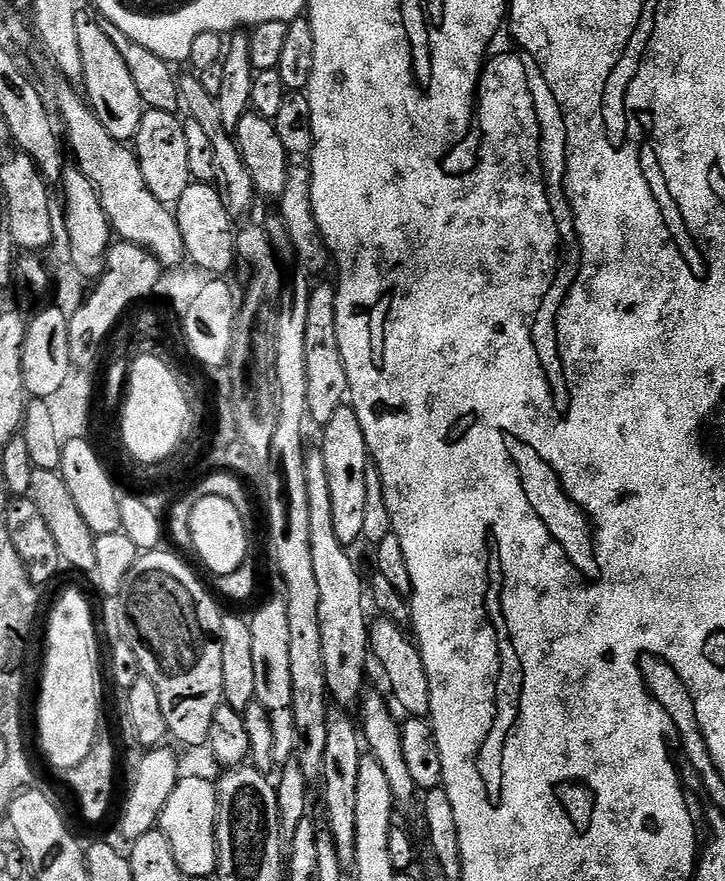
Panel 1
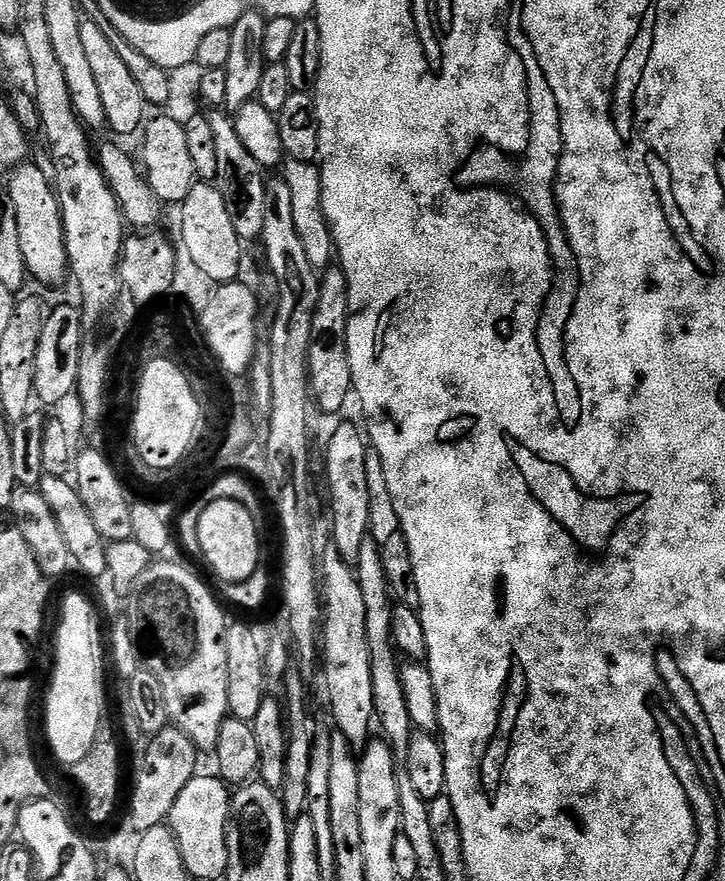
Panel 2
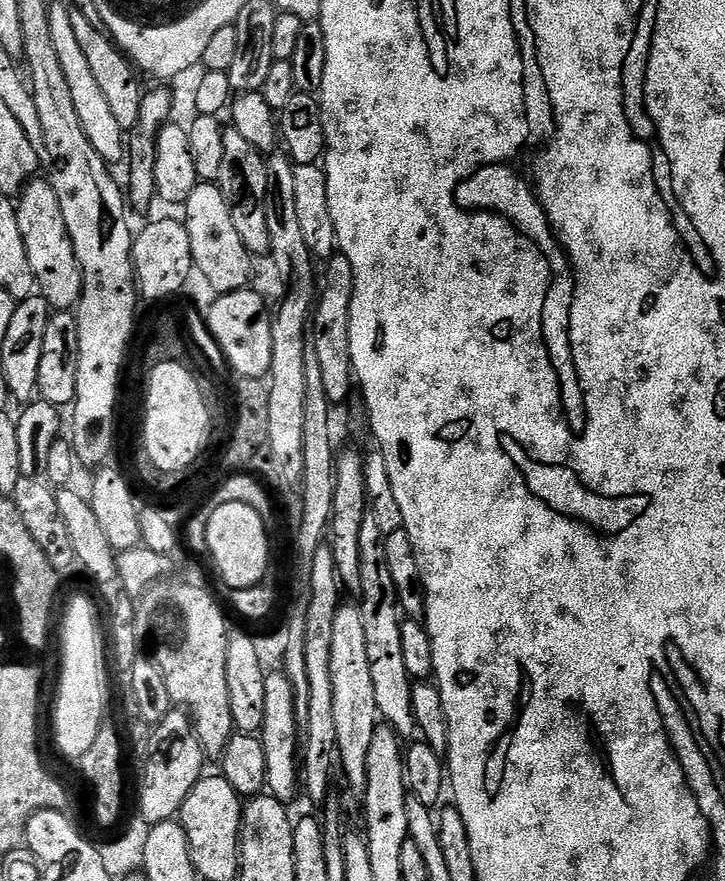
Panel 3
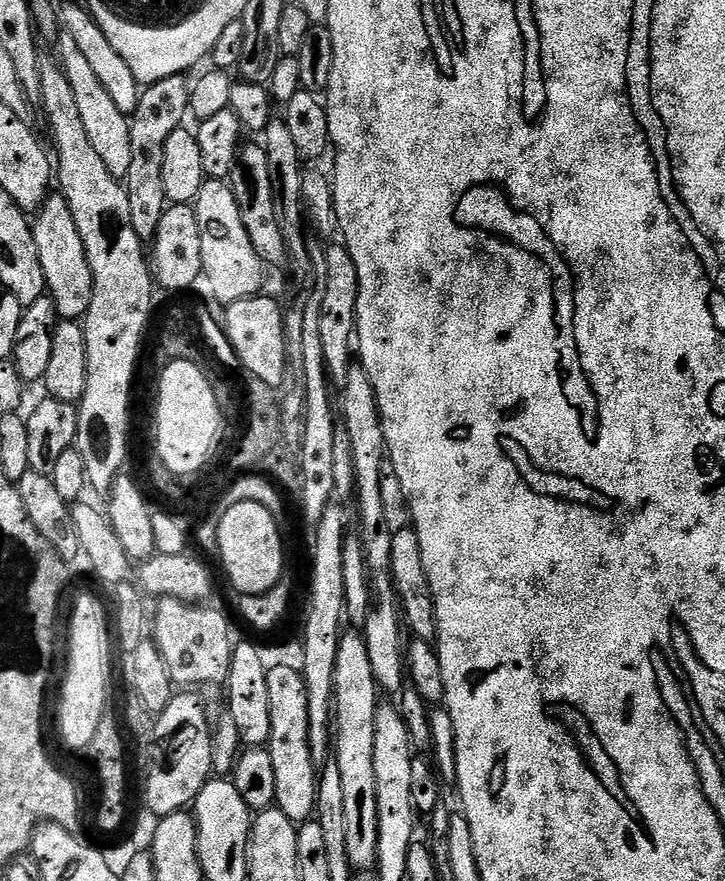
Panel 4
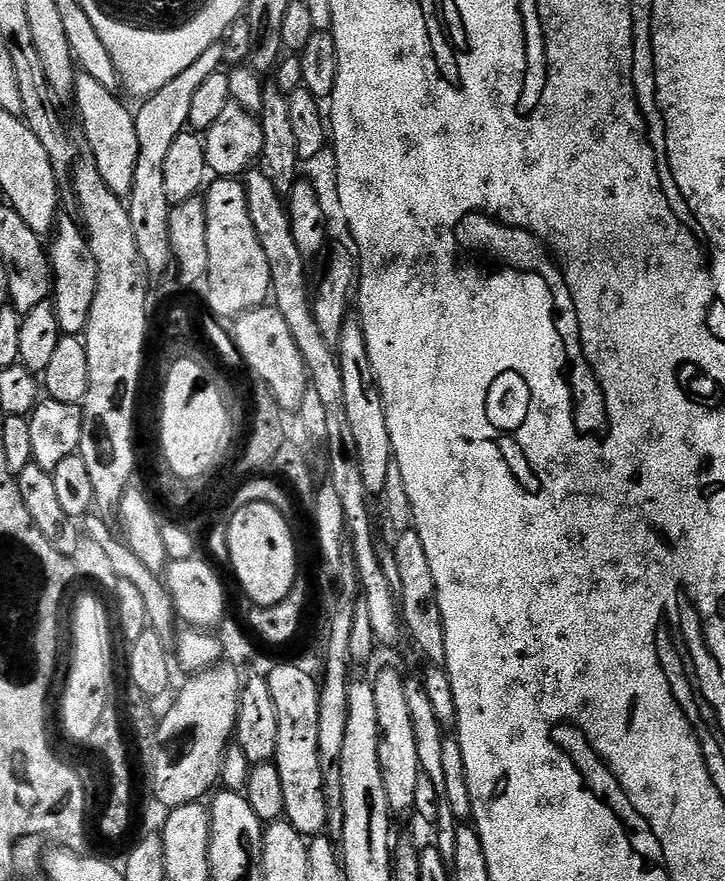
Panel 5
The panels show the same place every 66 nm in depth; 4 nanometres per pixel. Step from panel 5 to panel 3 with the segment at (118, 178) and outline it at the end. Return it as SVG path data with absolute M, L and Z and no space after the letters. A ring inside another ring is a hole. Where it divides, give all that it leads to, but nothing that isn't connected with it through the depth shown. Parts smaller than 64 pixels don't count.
M53 3L48 9L48 21L50 22L50 35L52 35L54 46L58 50L58 58L62 65L62 71L66 74L66 82L70 85L70 95L78 118L82 121L82 130L86 130L86 138L90 138L90 146L98 150L109 166L116 166L116 163L123 161L126 156L126 130L118 126L118 121L110 111L106 97L102 95L102 89L94 79L94 73L90 71L87 58L74 35L74 26L70 23L70 8L67 3Z

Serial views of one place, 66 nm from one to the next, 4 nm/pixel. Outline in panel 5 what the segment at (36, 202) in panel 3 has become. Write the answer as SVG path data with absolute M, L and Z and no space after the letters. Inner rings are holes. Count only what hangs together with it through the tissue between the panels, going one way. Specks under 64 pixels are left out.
M64 215L57 219L46 248L48 261L52 264L51 299L56 305L58 326L66 336L80 336L88 327L90 306L94 306L94 294L98 290L98 270L88 245L88 238L83 227L73 220Z

